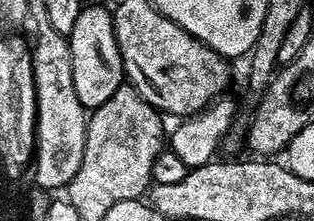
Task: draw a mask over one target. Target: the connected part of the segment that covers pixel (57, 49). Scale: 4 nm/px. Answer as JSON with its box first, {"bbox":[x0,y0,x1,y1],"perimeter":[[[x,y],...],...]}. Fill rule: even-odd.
{"bbox":[31,16,88,190],"perimeter":[[[46,16],[38,17],[38,38],[32,41],[31,67],[34,71],[34,97],[37,109],[36,152],[32,158],[37,188],[65,190],[80,171],[84,159],[84,139],[88,111],[76,99],[72,84],[72,59],[67,34],[56,31]]]}

